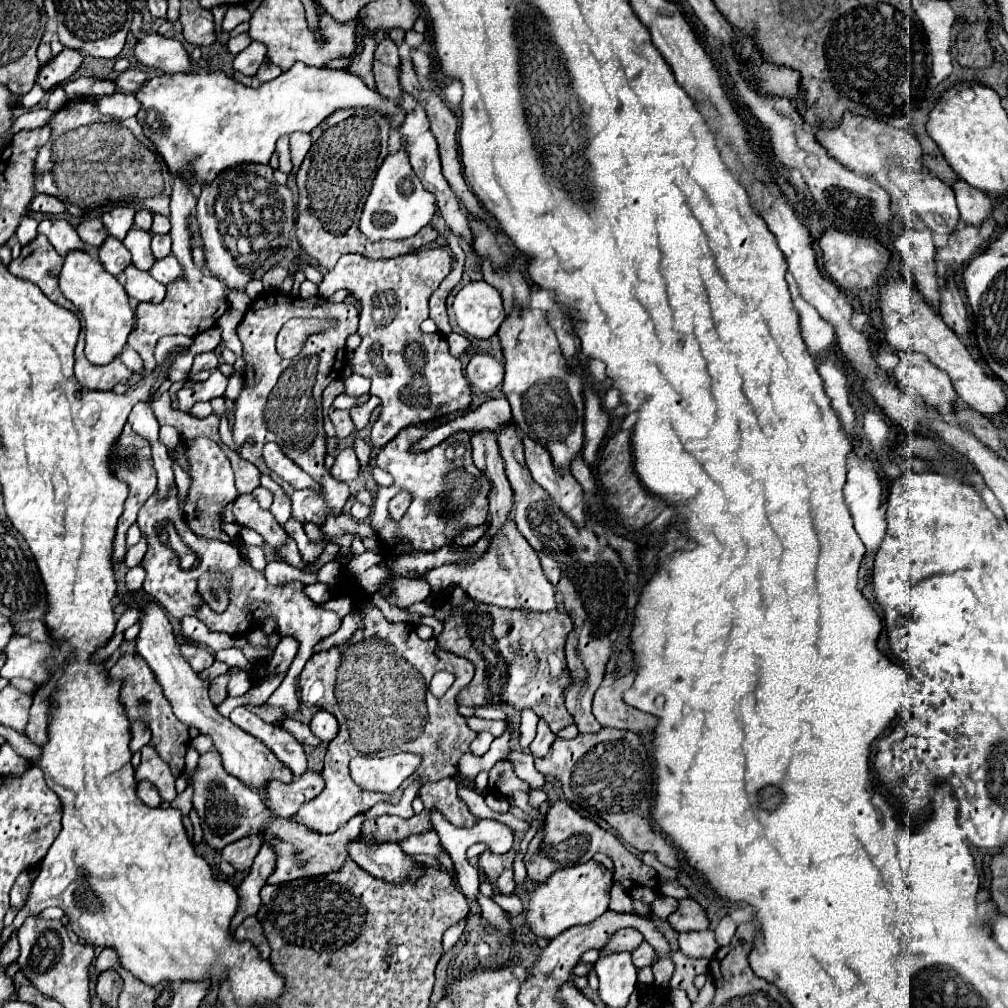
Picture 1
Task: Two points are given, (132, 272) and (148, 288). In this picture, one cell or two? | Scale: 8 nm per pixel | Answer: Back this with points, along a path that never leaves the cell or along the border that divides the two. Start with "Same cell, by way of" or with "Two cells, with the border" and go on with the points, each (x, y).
Same cell, by way of (139, 282)

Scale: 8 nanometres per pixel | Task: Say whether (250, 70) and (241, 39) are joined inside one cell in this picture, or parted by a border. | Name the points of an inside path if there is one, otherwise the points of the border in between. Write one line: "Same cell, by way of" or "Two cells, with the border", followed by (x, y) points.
Two cells, with the border (232, 58), (235, 58), (240, 52), (242, 52), (242, 50), (245, 50), (253, 41)

